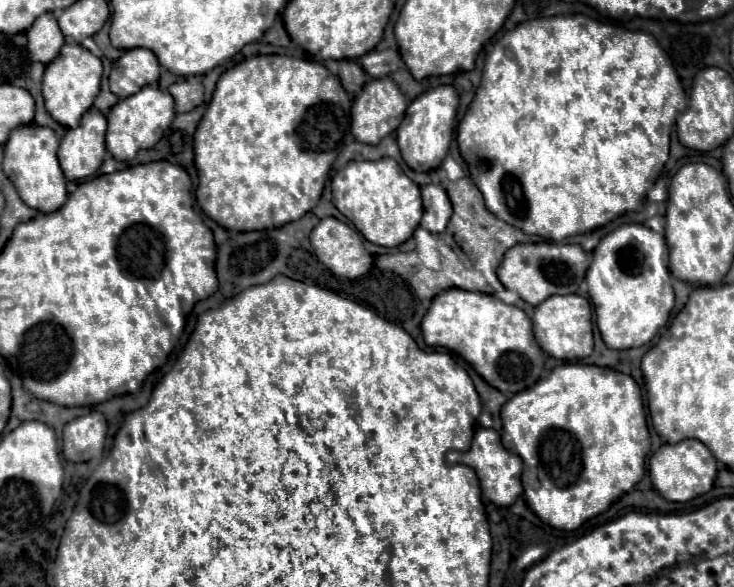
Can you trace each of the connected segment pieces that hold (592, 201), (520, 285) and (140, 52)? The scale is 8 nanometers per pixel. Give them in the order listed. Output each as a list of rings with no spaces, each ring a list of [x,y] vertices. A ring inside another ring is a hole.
[[[582,14],[557,15],[557,17],[541,17],[519,23],[515,29],[507,31],[491,49],[485,59],[483,79],[475,97],[457,126],[456,140],[459,151],[469,167],[469,177],[483,193],[485,207],[501,221],[521,229],[527,235],[539,235],[549,241],[563,241],[565,237],[587,233],[599,229],[613,221],[615,217],[635,211],[643,201],[645,193],[657,181],[667,157],[669,157],[669,135],[675,123],[675,117],[685,111],[687,95],[683,91],[680,78],[673,71],[673,63],[669,55],[661,49],[657,39],[643,31],[627,31],[621,27],[599,23]]]
[[[519,243],[505,253],[503,265],[497,271],[499,281],[505,289],[519,293],[531,305],[545,301],[549,295],[567,295],[577,293],[585,271],[589,267],[589,259],[579,245],[565,245],[565,243]]]
[[[129,49],[113,65],[109,73],[109,87],[117,97],[129,97],[145,85],[157,85],[159,61],[149,49]]]

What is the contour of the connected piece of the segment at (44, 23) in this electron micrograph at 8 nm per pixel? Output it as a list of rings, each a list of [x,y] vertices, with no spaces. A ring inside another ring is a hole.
[[[43,13],[35,19],[33,27],[27,31],[29,55],[31,59],[47,65],[57,57],[57,51],[63,47],[63,35],[53,13]]]

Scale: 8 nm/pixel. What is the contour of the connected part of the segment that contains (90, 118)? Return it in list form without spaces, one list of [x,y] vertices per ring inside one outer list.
[[[89,109],[79,127],[69,129],[61,139],[57,157],[69,181],[91,177],[99,171],[105,157],[107,119],[97,109]]]

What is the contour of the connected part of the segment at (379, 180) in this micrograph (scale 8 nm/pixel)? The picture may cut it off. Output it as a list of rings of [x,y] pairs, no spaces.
[[[395,159],[379,161],[349,161],[333,177],[333,205],[357,227],[371,243],[381,247],[397,247],[405,243],[417,229],[423,207],[419,187],[403,173]]]

